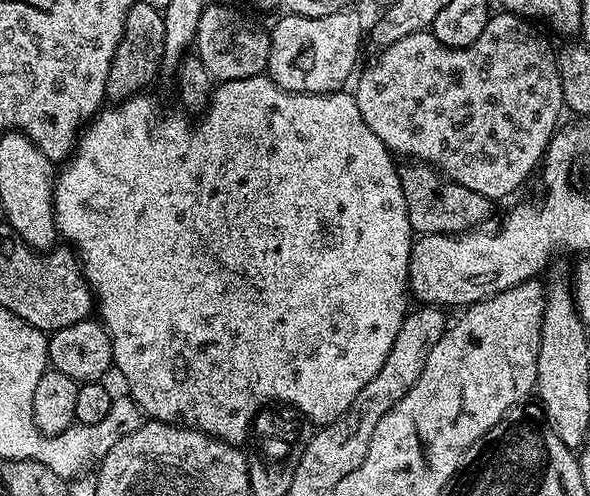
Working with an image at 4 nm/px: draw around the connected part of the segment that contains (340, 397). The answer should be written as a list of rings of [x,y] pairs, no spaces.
[[[266,75],[224,81],[213,90],[209,105],[195,120],[199,120],[195,125],[190,125],[191,118],[181,112],[174,113],[171,117],[154,118],[154,112],[157,111],[158,105],[152,98],[146,96],[127,97],[124,101],[111,104],[109,106],[111,109],[106,107],[95,113],[89,124],[81,130],[74,152],[57,170],[54,182],[54,223],[58,228],[59,238],[63,242],[66,240],[65,244],[76,254],[78,263],[82,267],[82,275],[90,285],[90,292],[94,294],[97,316],[100,318],[102,326],[105,327],[106,334],[110,336],[113,368],[115,370],[118,368],[119,375],[126,380],[125,392],[138,404],[138,408],[147,418],[165,421],[168,425],[181,425],[187,429],[195,429],[210,437],[217,437],[219,441],[226,441],[230,445],[241,446],[243,444],[242,440],[245,439],[246,433],[248,437],[248,430],[259,409],[269,406],[271,403],[285,405],[297,411],[305,420],[307,417],[308,420],[315,421],[315,426],[333,424],[349,411],[356,395],[360,395],[360,391],[364,391],[364,387],[369,381],[376,379],[380,367],[384,367],[384,359],[388,359],[388,351],[392,351],[392,343],[396,343],[396,335],[408,312],[406,297],[408,298],[410,283],[410,249],[414,245],[415,238],[412,236],[408,211],[404,203],[404,191],[398,174],[399,166],[394,165],[395,158],[390,150],[384,147],[384,143],[380,143],[380,139],[376,139],[372,127],[368,127],[368,123],[364,123],[364,115],[360,115],[360,107],[356,107],[353,96],[346,91],[290,93],[287,89],[281,89]]]

